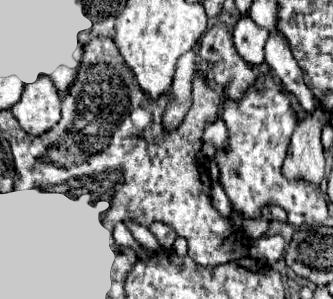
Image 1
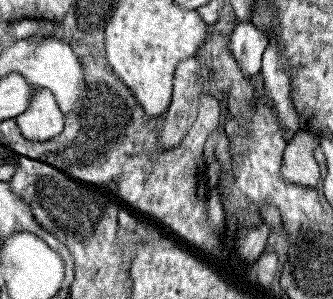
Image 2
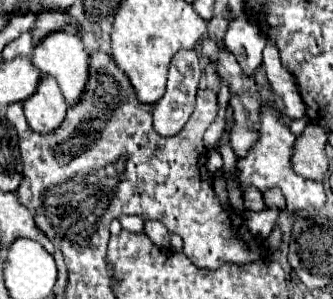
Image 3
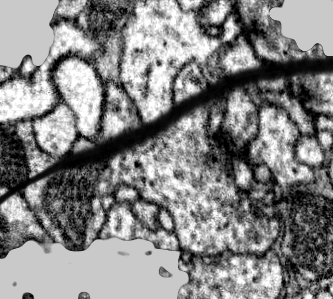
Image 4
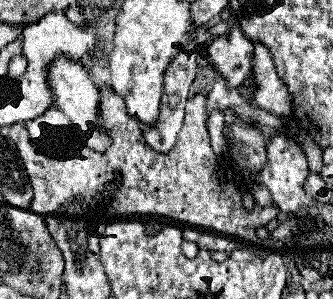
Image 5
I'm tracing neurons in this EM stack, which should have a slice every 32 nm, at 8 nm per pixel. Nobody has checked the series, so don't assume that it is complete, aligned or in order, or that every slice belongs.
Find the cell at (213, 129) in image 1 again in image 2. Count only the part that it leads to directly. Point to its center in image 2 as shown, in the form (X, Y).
(223, 143)

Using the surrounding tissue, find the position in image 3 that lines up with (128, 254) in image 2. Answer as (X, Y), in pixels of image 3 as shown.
(119, 267)

